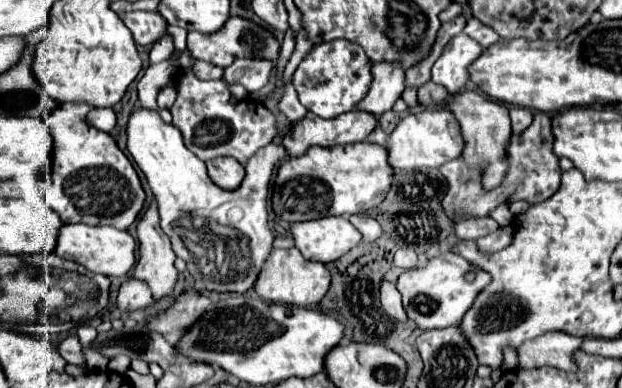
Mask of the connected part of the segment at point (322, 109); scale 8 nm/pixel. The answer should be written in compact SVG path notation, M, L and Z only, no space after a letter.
M344 39L314 45L314 49L298 65L292 77L292 85L300 97L300 103L308 111L326 119L352 111L356 103L360 103L360 99L368 93L370 81L372 81L372 73L370 73L368 57L360 49L360 45L354 45Z

